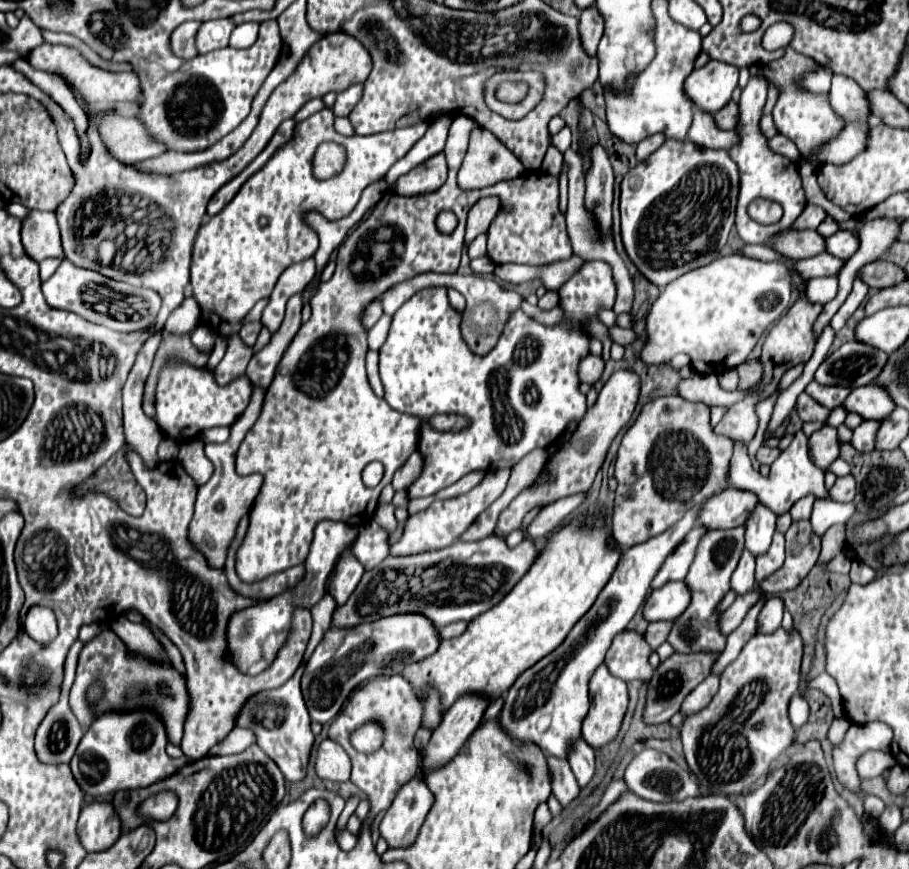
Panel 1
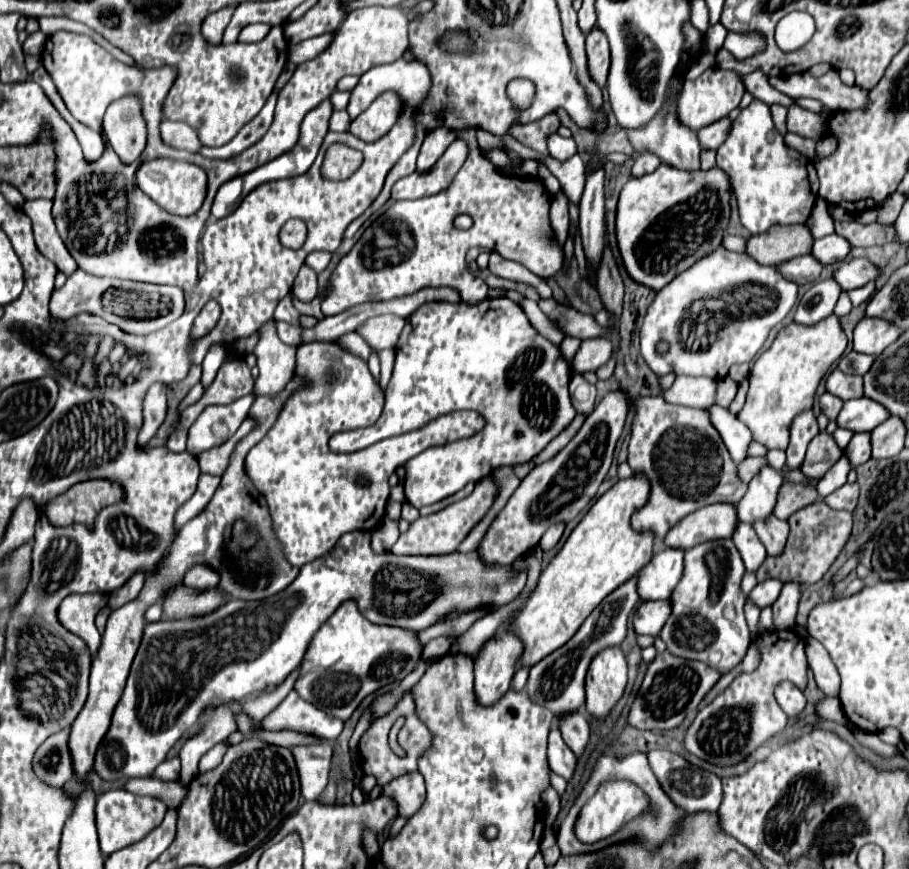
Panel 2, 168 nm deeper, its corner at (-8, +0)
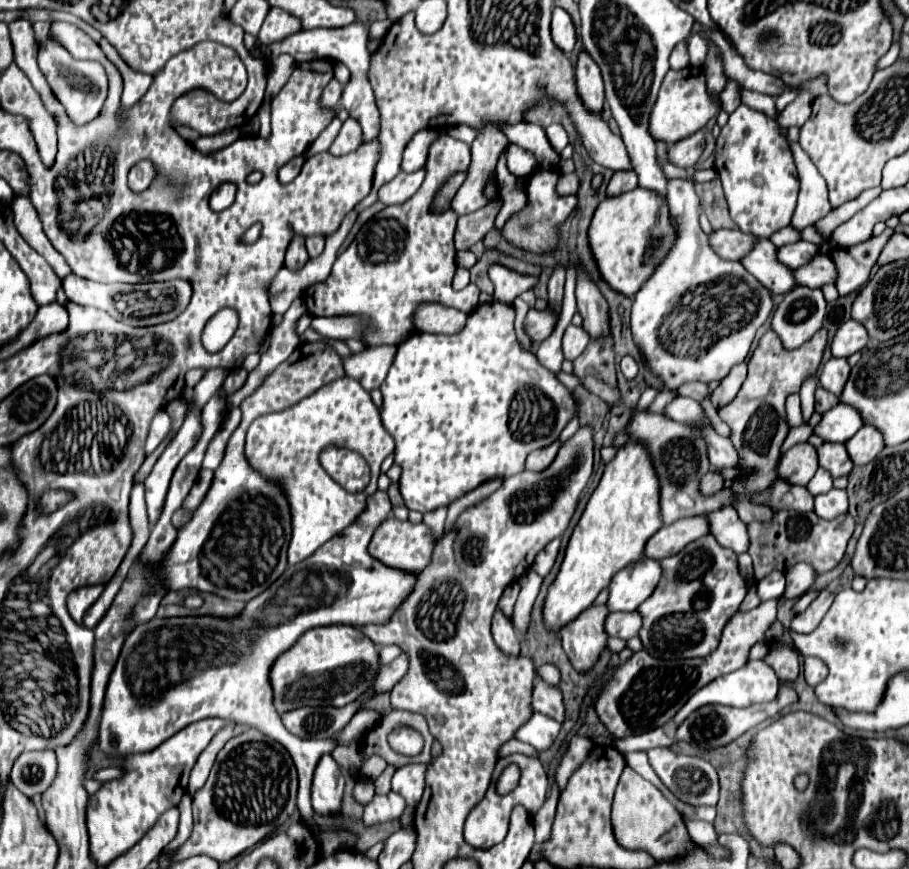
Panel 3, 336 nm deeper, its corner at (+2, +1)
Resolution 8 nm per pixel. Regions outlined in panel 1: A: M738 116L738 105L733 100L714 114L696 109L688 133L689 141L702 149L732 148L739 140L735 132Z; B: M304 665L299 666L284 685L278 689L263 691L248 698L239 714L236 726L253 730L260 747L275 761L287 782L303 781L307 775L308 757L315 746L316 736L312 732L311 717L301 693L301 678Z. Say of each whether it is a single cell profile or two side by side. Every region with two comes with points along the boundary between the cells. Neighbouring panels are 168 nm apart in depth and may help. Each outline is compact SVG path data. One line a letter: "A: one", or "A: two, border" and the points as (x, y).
A: two, border (713, 114), (712, 119), (720, 129), (734, 130)
B: one

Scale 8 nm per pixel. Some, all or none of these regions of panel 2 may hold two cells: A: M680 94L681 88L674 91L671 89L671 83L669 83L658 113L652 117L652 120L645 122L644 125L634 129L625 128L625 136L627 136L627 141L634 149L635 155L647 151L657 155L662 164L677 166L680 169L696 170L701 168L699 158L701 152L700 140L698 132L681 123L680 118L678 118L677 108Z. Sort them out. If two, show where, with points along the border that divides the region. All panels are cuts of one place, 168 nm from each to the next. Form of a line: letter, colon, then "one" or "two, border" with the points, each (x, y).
A: one

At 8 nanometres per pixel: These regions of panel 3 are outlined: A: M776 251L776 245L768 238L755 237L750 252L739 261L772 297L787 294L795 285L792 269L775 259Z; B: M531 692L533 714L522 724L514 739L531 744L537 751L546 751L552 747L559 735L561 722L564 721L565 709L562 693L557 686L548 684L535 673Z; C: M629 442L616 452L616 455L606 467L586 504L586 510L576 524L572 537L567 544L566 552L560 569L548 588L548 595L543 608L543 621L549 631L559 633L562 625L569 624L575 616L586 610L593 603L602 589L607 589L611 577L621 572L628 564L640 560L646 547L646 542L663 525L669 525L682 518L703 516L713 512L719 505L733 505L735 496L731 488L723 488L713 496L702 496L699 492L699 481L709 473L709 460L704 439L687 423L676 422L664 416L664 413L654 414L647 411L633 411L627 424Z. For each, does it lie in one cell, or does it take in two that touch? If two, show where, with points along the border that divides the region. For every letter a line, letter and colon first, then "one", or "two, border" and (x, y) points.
A: one
B: two, border (533, 711), (545, 712), (553, 716), (560, 723)
C: two, border (629, 439), (638, 439), (649, 452), (660, 487), (659, 505), (663, 524)

